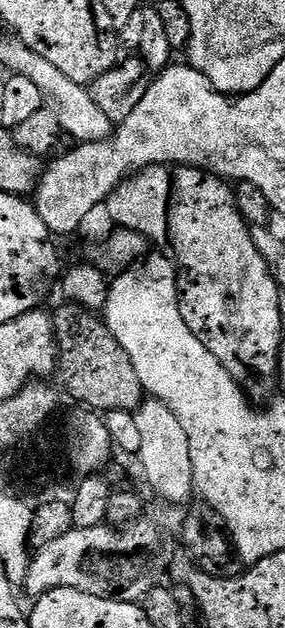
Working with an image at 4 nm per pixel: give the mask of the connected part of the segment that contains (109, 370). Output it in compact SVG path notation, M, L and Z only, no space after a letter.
M64 302L64 307L54 312L55 342L59 344L59 359L61 362L61 375L67 391L84 408L96 413L108 411L138 411L140 403L144 402L145 392L141 385L141 377L137 377L137 369L133 369L133 361L125 349L107 330L106 322L96 312L80 307L74 302Z

